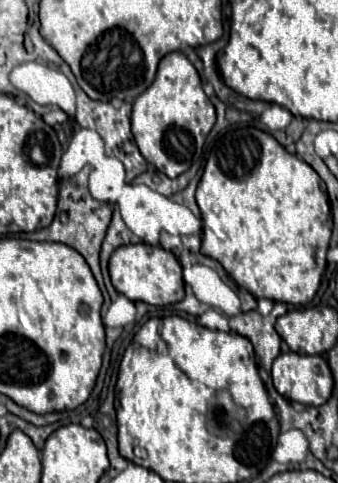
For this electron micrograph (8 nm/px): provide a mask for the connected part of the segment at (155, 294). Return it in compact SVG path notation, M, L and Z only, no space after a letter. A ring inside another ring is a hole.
M137 243L137 245L119 247L109 259L109 275L111 275L113 287L131 301L143 301L149 305L163 307L163 305L181 301L185 295L181 263L177 261L177 257L171 251L167 251L159 245L153 247L153 245Z

